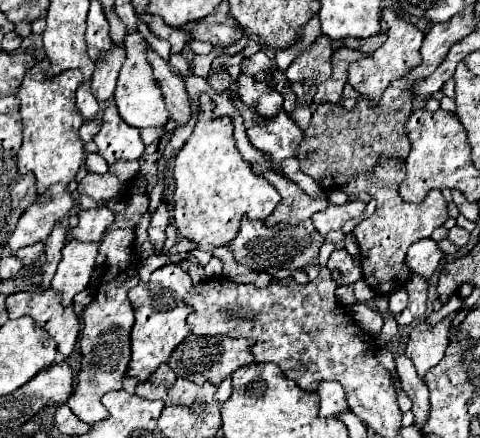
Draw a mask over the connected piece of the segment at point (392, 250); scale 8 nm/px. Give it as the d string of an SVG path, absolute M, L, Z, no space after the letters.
M386 156L374 166L374 170L354 176L342 188L342 192L368 192L376 200L376 212L354 228L354 236L362 252L364 278L370 284L370 288L380 296L392 294L394 290L400 290L408 282L412 274L410 268L406 266L408 248L422 238L430 238L430 234L436 228L444 226L444 222L448 220L446 200L438 190L432 190L426 202L410 204L410 202L404 202L398 194L400 178L404 178L404 162L400 162L398 158Z

